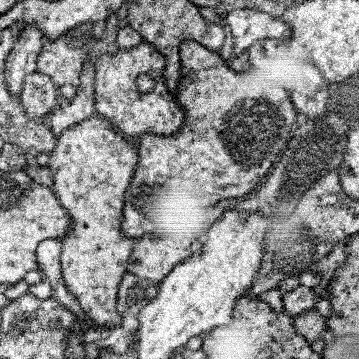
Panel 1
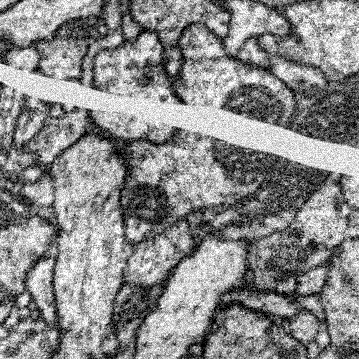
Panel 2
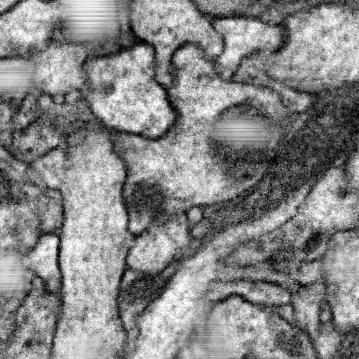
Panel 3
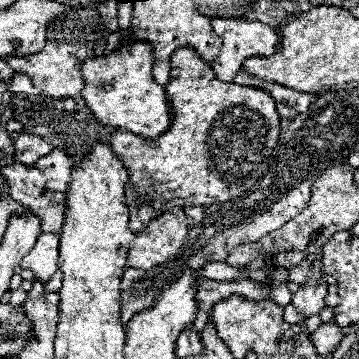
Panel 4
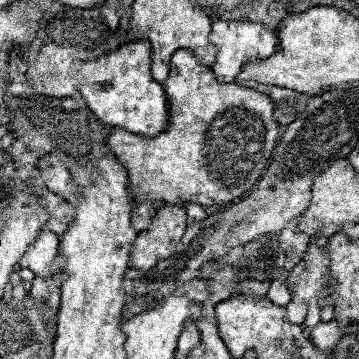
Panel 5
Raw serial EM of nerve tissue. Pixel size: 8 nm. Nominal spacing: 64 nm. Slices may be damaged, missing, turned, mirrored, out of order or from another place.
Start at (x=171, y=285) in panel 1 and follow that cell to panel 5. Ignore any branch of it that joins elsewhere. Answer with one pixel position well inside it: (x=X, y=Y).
(x=152, y=337)

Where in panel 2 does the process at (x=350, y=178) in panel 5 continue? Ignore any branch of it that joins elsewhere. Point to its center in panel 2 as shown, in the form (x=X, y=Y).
(x=325, y=221)

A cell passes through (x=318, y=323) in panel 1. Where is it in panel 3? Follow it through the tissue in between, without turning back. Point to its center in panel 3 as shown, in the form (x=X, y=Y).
(x=307, y=307)

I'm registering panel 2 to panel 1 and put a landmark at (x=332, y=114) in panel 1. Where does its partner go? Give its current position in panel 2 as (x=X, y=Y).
(x=334, y=105)

